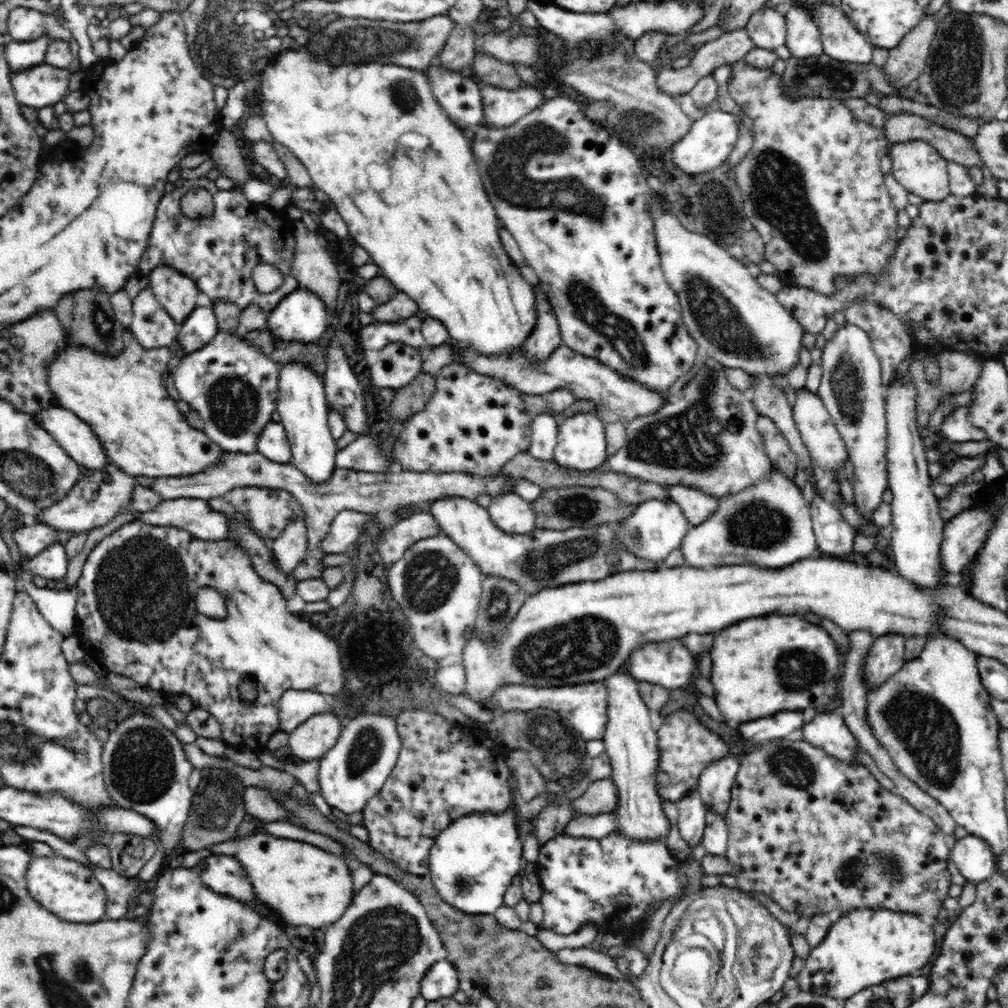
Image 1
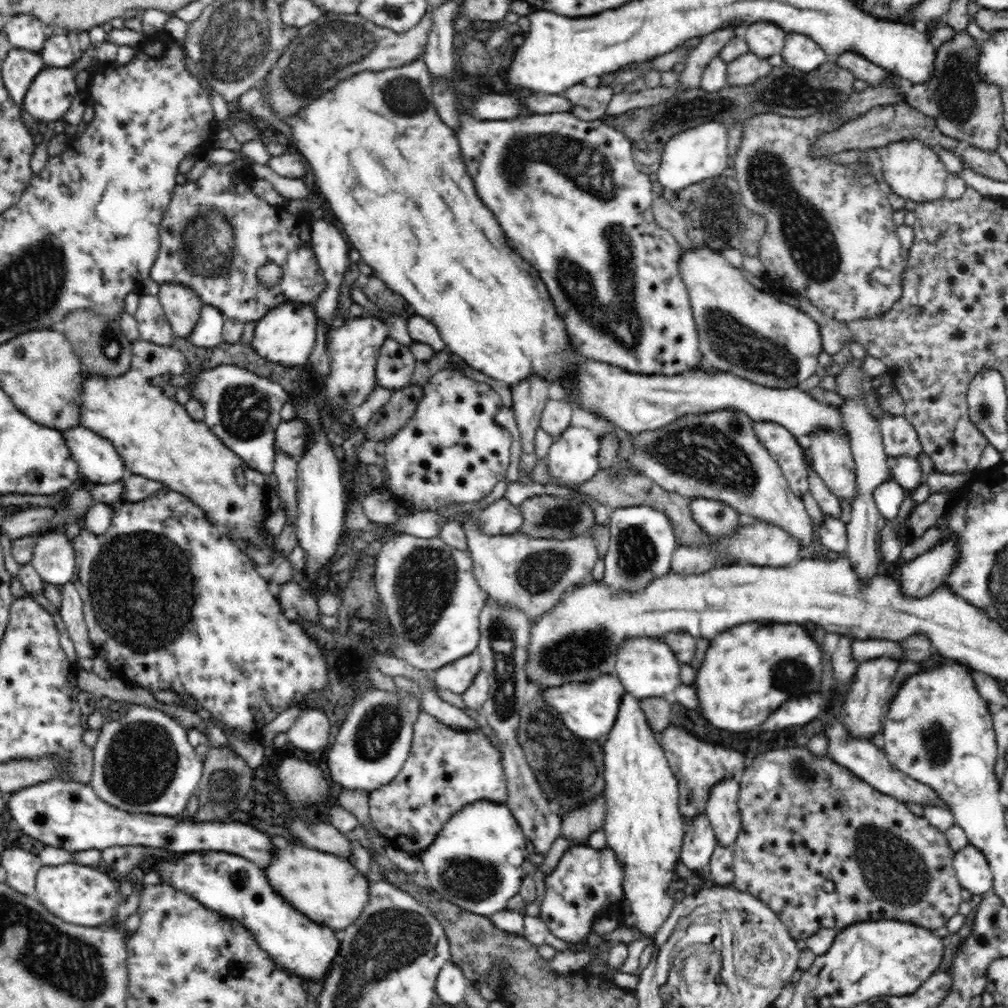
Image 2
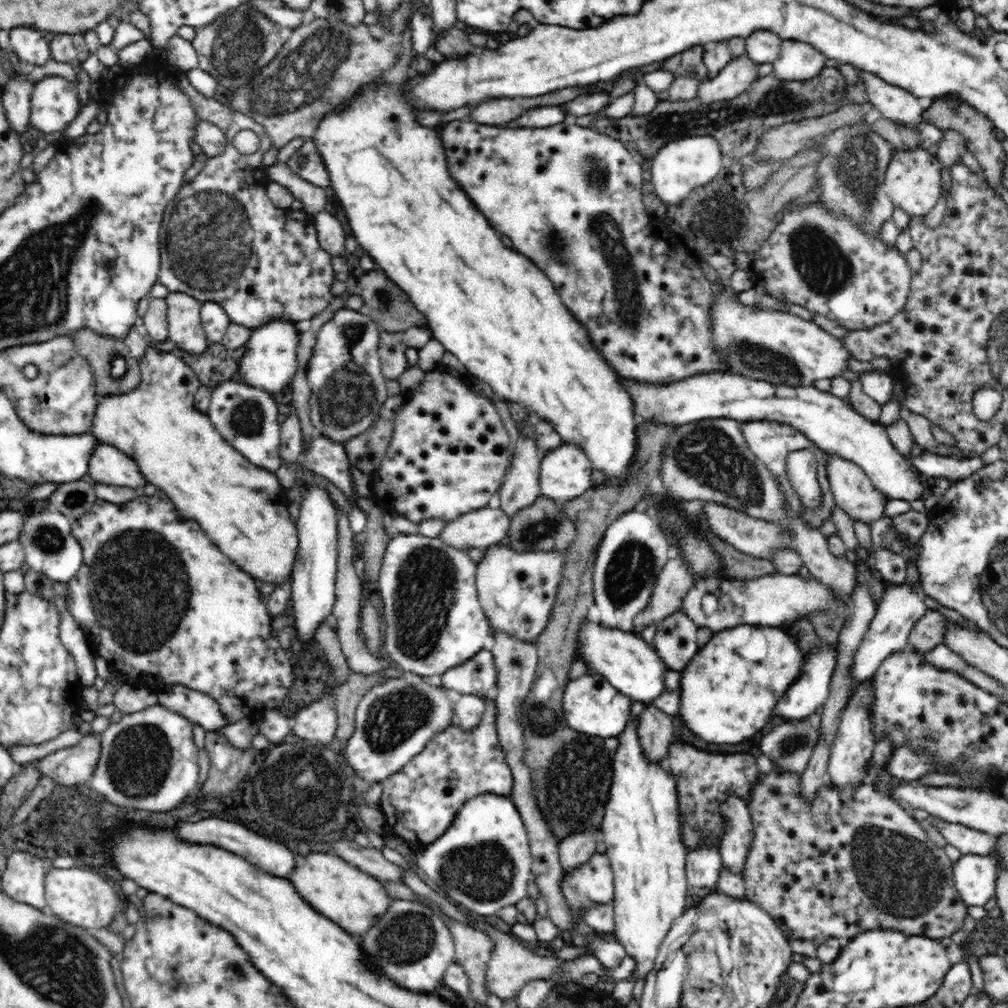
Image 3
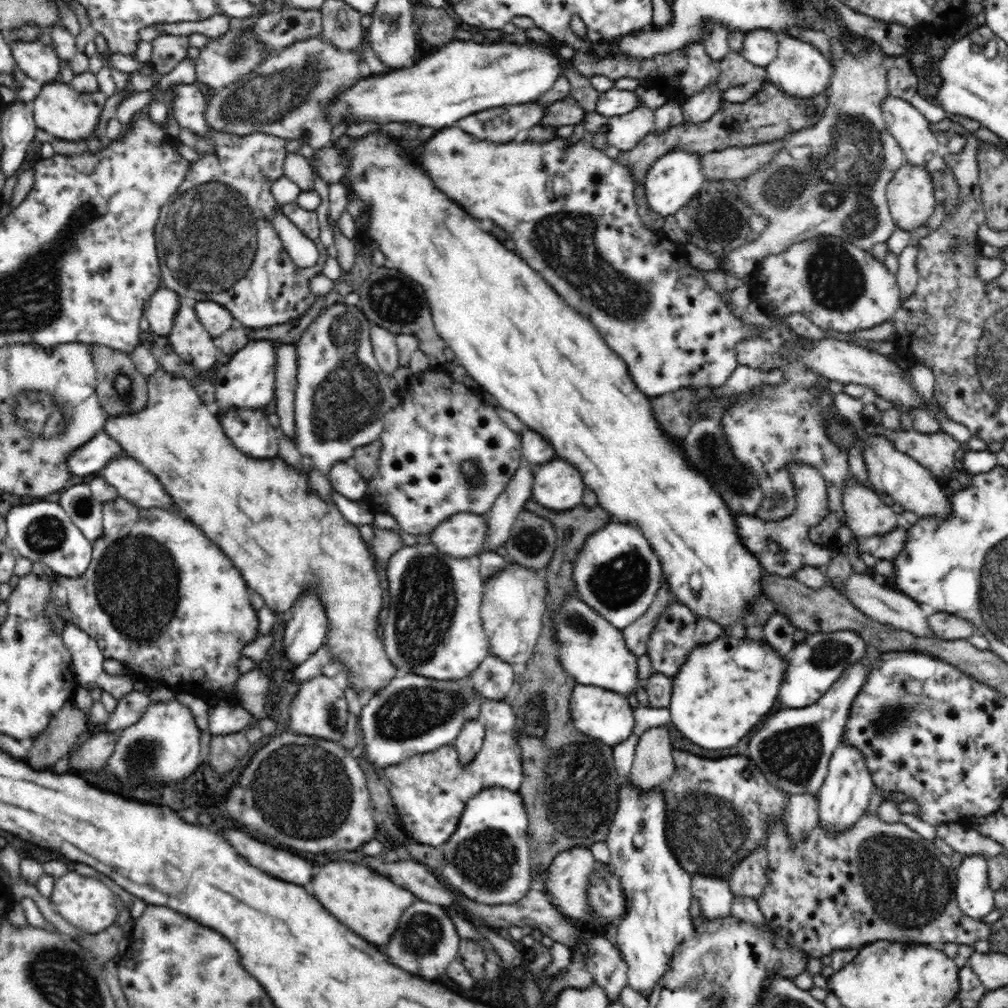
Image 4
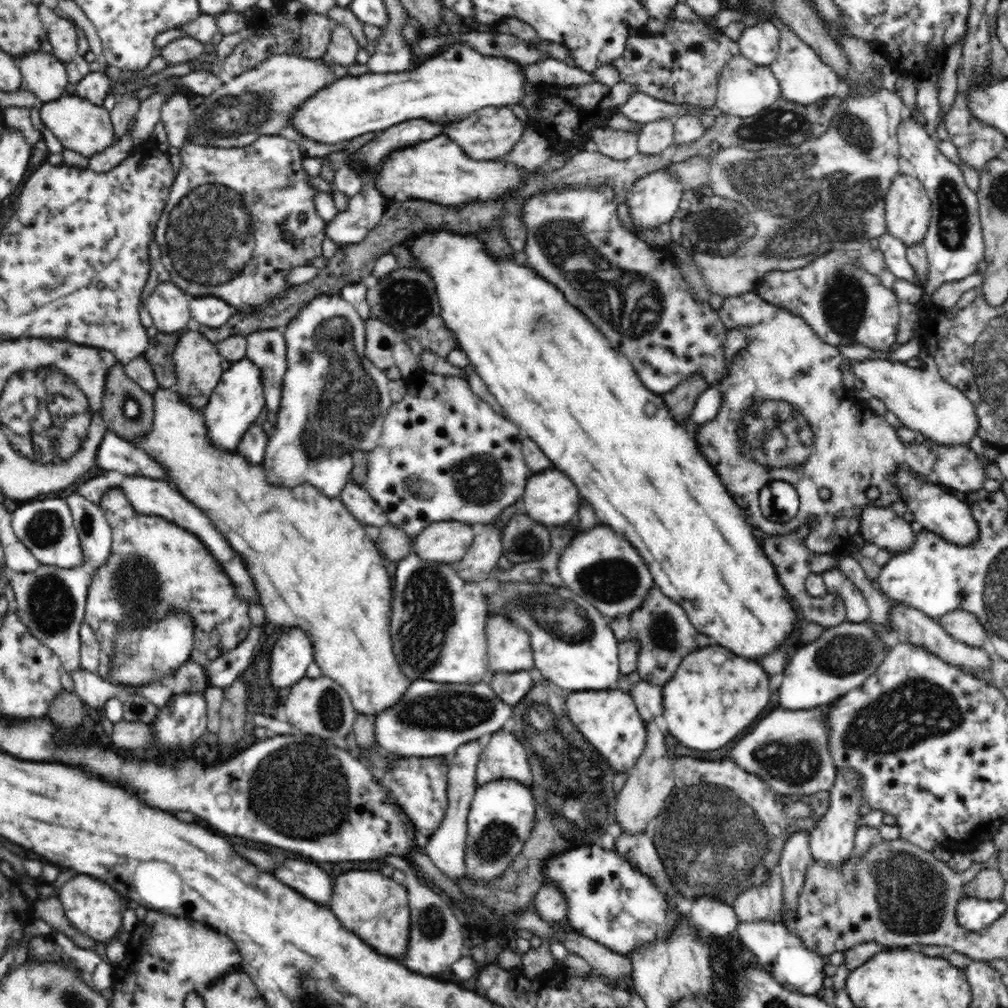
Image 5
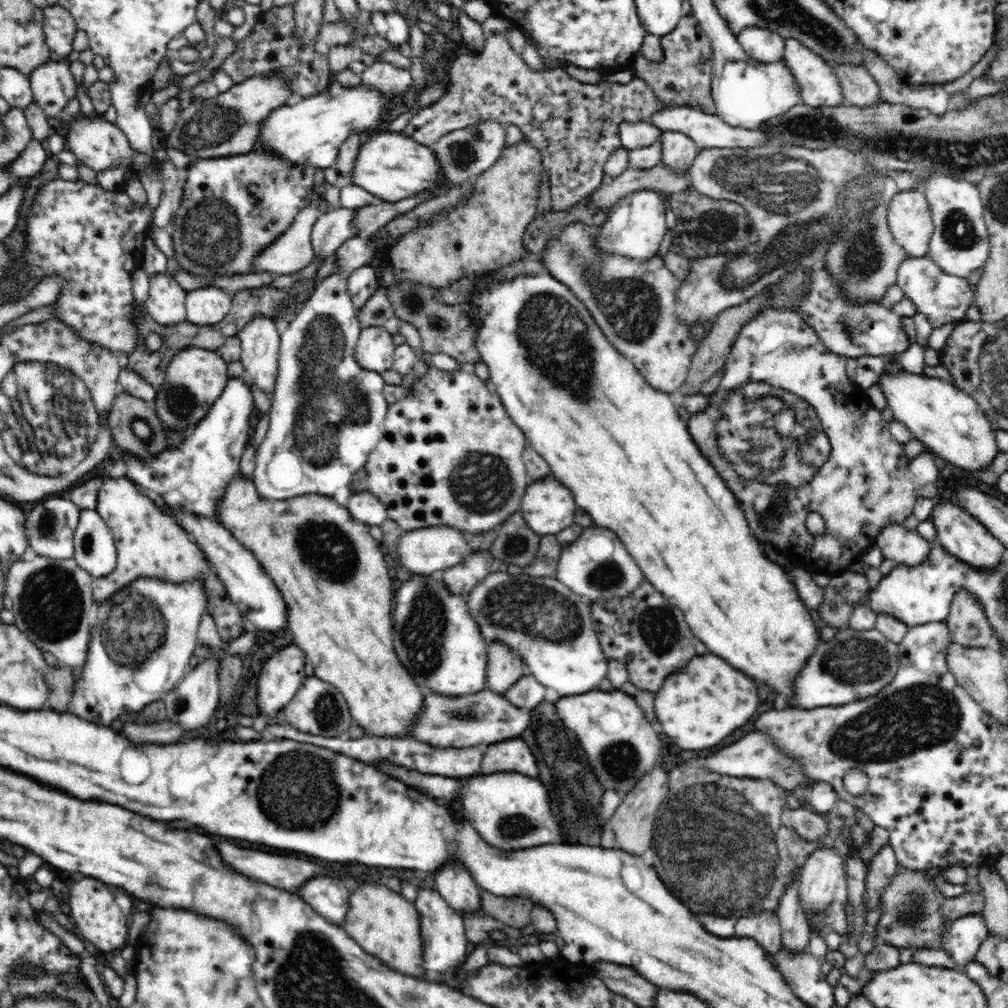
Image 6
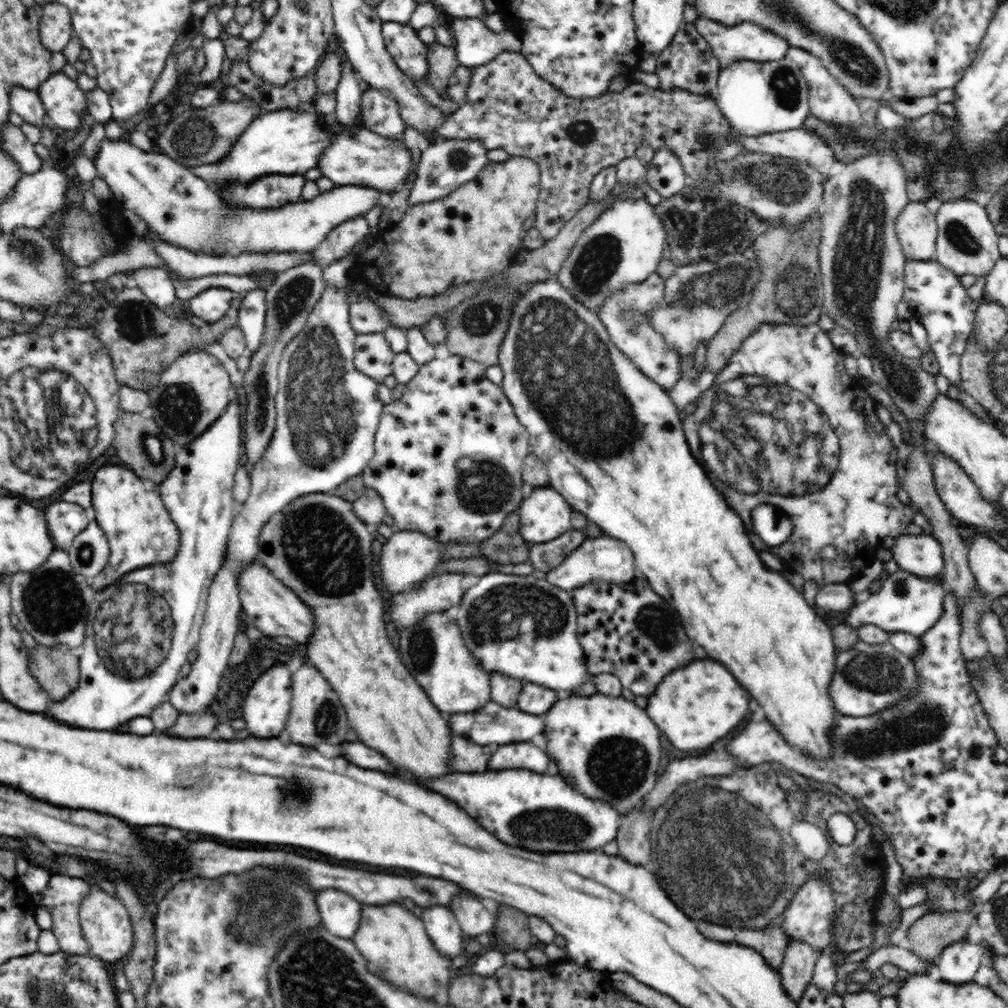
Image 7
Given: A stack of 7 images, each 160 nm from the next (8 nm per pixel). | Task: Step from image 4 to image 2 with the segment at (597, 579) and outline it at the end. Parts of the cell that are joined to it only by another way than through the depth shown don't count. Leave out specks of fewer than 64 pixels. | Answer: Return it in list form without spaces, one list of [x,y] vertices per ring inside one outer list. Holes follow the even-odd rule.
[[[630,506],[611,510],[609,547],[604,556],[603,582],[613,590],[626,589],[640,592],[652,580],[664,576],[671,567],[671,558],[678,546],[670,519],[661,511],[649,506]]]

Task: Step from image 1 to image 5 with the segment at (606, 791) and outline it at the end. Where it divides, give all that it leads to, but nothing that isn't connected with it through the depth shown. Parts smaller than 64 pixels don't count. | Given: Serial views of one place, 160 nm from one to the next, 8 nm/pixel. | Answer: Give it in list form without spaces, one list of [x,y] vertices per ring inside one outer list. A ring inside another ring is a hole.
[[[544,884],[536,893],[533,908],[546,922],[565,922],[567,902],[558,887]]]

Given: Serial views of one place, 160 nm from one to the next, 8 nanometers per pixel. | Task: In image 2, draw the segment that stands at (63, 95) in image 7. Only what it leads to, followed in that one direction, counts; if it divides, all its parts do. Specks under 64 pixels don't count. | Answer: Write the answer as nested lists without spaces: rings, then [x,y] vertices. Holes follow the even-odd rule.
[[[16,14],[5,22],[5,31],[13,48],[31,50],[39,54],[47,40],[44,27],[35,16],[28,14]]]

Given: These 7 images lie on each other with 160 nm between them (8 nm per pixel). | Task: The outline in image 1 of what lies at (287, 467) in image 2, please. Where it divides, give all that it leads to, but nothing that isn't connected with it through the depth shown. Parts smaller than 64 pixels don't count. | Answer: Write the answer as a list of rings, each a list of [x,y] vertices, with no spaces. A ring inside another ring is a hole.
[[[292,519],[284,527],[280,538],[272,545],[272,559],[276,567],[286,575],[292,575],[295,568],[301,564],[308,547],[307,526],[305,519]]]

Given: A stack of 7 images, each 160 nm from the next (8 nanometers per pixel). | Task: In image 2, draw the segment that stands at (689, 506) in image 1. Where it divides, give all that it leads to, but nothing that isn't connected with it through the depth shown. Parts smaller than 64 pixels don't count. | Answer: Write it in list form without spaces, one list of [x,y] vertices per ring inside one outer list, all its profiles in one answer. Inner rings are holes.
[[[707,498],[690,499],[692,519],[714,537],[732,537],[740,524],[739,512],[725,502],[708,500]]]

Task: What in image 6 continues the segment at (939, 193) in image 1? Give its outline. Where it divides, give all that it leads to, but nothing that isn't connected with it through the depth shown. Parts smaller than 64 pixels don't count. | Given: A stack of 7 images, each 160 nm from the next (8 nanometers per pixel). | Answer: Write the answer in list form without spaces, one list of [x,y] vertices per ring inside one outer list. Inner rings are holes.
[[[907,187],[894,194],[888,202],[886,219],[894,240],[911,259],[928,258],[928,244],[934,225],[923,191]]]

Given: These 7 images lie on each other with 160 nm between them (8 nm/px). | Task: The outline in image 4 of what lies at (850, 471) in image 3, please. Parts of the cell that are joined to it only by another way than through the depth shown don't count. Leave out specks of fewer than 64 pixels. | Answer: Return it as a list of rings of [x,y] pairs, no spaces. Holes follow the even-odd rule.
[[[852,474],[842,494],[842,505],[846,513],[844,524],[858,539],[887,534],[903,523],[891,505],[884,503],[870,487],[858,485]]]

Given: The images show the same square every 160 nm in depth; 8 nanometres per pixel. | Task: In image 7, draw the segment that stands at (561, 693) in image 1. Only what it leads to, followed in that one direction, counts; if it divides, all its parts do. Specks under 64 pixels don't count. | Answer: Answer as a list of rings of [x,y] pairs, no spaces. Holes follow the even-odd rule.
[[[567,693],[560,695],[558,700],[544,714],[547,756],[558,764],[564,780],[577,791],[588,798],[604,800],[612,805],[618,813],[626,815],[629,811],[640,806],[648,792],[657,784],[658,766],[662,756],[660,732],[656,723],[633,701],[621,696],[590,695],[582,697],[578,694]]]

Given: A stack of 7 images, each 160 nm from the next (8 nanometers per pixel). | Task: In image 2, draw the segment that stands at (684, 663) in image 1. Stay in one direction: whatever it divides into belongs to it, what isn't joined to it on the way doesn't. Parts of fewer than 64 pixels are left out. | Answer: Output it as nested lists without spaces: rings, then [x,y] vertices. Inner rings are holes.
[[[650,637],[624,639],[618,646],[614,674],[620,679],[625,692],[641,701],[644,698],[668,697],[680,686],[681,663],[672,649],[662,640]]]

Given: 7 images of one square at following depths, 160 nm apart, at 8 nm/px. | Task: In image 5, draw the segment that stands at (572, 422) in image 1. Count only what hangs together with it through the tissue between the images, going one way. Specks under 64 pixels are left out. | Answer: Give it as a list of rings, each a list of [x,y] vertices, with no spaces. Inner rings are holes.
[[[553,467],[527,478],[522,499],[526,514],[548,528],[574,521],[578,507],[583,503],[577,486],[563,472]]]

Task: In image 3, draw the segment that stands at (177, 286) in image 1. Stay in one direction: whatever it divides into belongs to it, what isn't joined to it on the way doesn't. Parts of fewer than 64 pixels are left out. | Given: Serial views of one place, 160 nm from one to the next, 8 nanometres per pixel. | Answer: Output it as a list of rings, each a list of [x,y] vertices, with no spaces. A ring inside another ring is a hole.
[[[169,292],[165,302],[169,339],[189,354],[198,356],[206,351],[208,339],[200,316],[202,302],[182,292]]]

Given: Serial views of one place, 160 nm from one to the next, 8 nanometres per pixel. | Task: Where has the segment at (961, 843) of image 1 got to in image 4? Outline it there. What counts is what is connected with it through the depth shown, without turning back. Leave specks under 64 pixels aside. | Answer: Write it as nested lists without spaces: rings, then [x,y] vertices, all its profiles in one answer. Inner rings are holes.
[[[965,856],[957,867],[956,898],[960,910],[970,918],[980,921],[994,907],[994,890],[990,889],[987,857]]]

